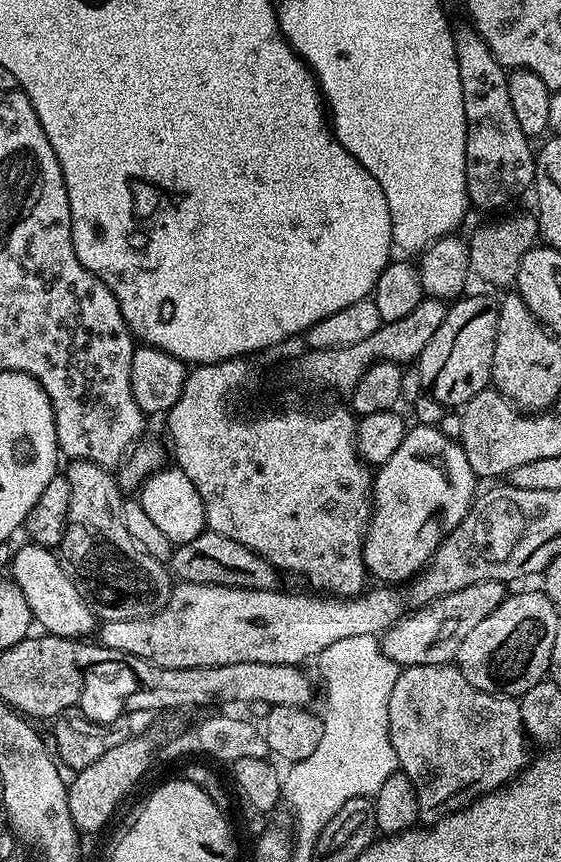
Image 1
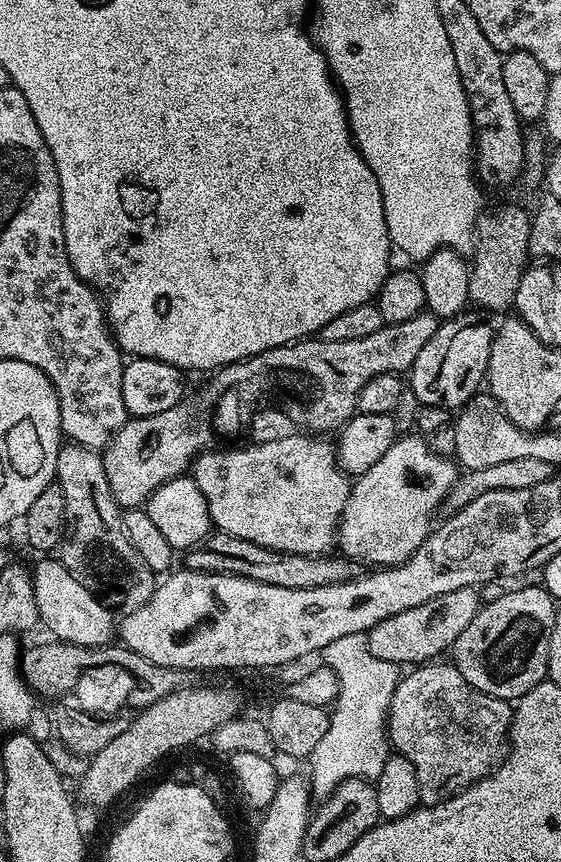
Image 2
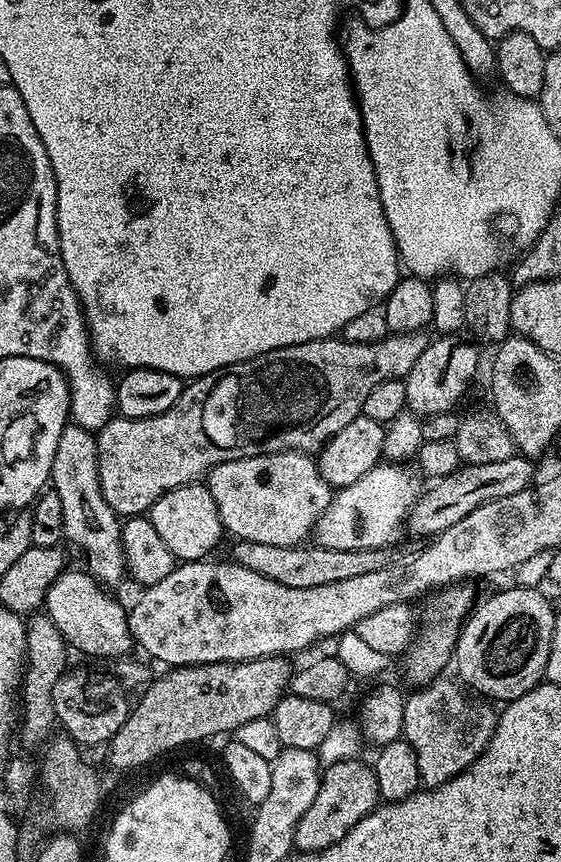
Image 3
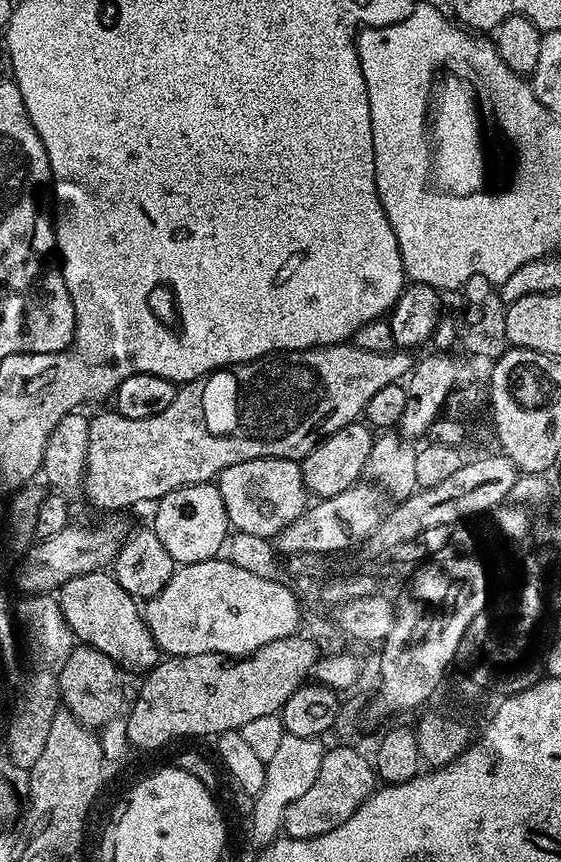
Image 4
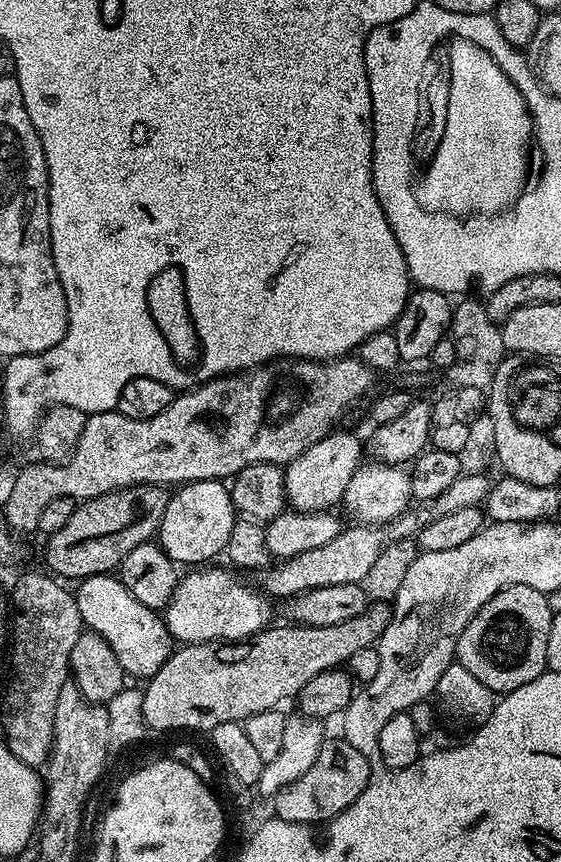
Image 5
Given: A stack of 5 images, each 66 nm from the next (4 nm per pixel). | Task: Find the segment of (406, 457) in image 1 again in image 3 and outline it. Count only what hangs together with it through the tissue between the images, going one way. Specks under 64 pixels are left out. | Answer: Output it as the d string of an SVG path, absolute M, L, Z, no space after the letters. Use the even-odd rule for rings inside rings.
M407 463L375 464L358 482L339 489L318 518L314 540L319 547L330 550L374 550L390 548L406 528L408 512L422 493L421 477Z

